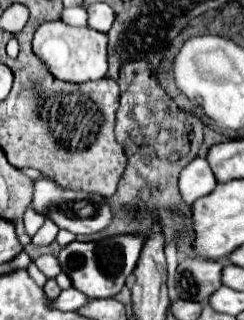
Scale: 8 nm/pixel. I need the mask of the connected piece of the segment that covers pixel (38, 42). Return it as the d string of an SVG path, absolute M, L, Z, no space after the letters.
M48 21L42 23L32 41L34 55L50 69L50 73L62 81L72 81L72 83L84 83L84 81L94 81L102 79L108 71L108 61L106 61L106 33L100 33L90 27L70 27L62 21Z

